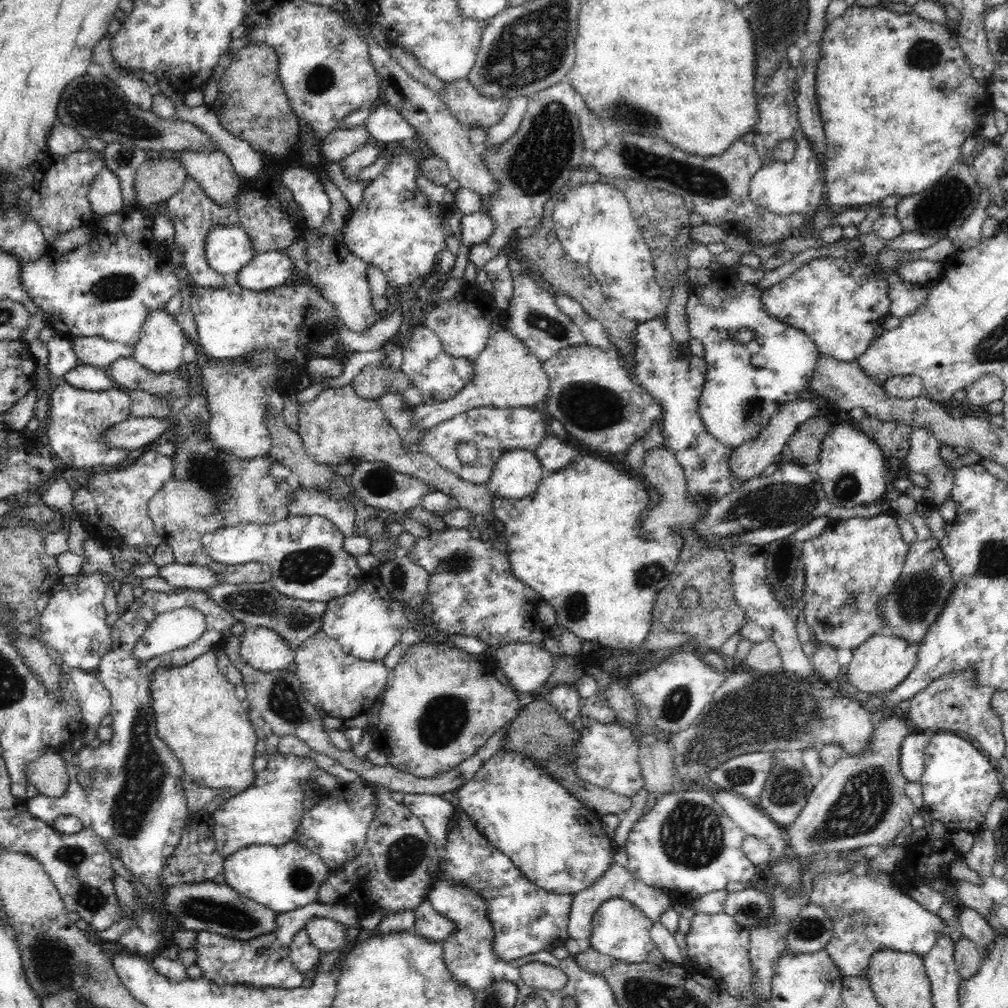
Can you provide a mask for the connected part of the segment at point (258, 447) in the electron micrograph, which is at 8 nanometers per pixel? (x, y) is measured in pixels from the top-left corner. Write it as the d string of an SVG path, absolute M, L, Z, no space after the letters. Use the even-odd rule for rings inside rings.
M268 353L263 354L262 364L244 364L234 365L231 361L207 360L202 367L202 384L206 388L206 397L208 397L209 411L211 419L209 420L208 439L214 449L225 450L228 454L238 457L241 461L252 460L252 458L260 456L268 456L272 448L271 436L268 427L265 425L266 407L269 404L266 401L266 394L263 387L266 384L276 384L276 390L280 388L280 378L284 369L278 368L274 370L268 361Z

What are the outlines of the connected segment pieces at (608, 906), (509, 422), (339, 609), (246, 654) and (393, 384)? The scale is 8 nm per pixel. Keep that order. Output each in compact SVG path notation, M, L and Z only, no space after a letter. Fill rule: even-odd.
M620 896L605 900L593 914L593 925L589 935L591 948L617 961L629 963L646 962L649 952L654 948L650 929L653 920L647 917L640 907Z
M480 407L457 414L454 418L428 429L417 445L420 452L428 454L449 473L475 485L486 485L498 458L514 449L535 452L540 441L550 434L548 429L544 414L530 407L519 409ZM464 441L476 445L477 455L472 462L463 463L459 459L459 454L456 453L456 446L462 445Z
M364 583L346 596L330 599L322 616L322 630L336 640L346 654L360 660L380 662L396 646L404 630L412 626L404 609L384 585Z
M260 626L242 634L239 653L246 665L264 672L286 669L295 657L295 651L290 650L286 639L274 630Z
M368 364L357 376L354 376L350 385L362 399L378 400L386 392L402 393L409 387L409 376L392 364Z

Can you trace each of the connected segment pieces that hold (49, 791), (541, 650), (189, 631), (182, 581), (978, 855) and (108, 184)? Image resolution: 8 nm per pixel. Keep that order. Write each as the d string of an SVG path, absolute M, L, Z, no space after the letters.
M47 753L27 766L27 783L38 789L39 797L56 799L67 793L70 776L66 761L65 754Z
M523 640L506 643L492 655L512 683L514 692L546 692L542 686L550 678L555 665L544 644L530 644Z
M177 608L150 622L132 649L134 658L148 660L198 640L206 630L204 613L194 608Z
M173 562L165 566L158 566L158 576L168 581L171 587L192 587L207 590L220 583L219 571L209 566L192 564L178 564Z
M981 828L975 833L976 841L972 850L962 854L969 868L977 871L982 878L992 874L992 866L997 860L997 846L993 837L993 828Z
M106 166L95 174L87 195L92 212L101 216L122 210L124 202L120 179Z

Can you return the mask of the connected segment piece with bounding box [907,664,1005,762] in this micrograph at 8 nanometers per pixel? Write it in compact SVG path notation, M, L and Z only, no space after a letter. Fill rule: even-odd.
M969 664L968 667L940 675L915 694L910 700L907 719L916 732L933 735L937 731L956 731L963 738L972 738L988 758L998 762L1005 756L1005 737L1003 719L991 706L996 692L996 687L978 682L978 665Z

